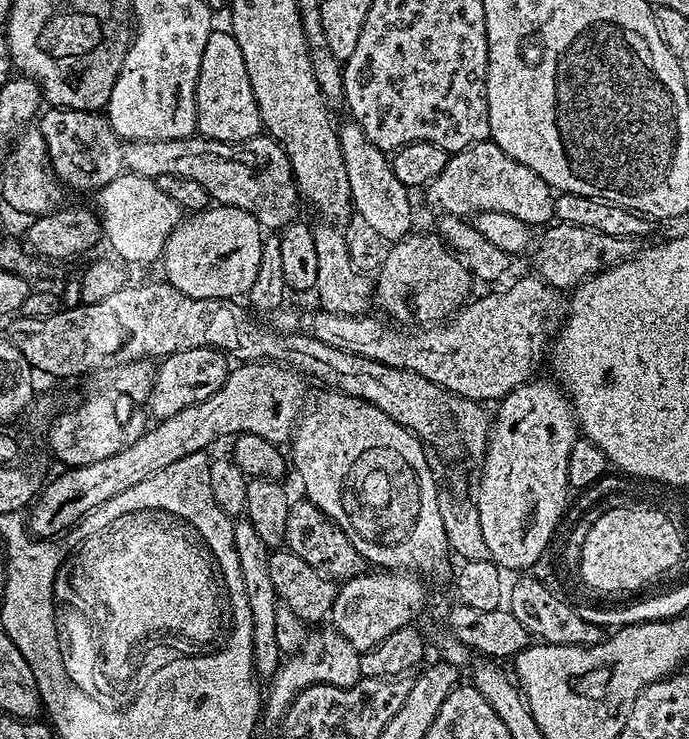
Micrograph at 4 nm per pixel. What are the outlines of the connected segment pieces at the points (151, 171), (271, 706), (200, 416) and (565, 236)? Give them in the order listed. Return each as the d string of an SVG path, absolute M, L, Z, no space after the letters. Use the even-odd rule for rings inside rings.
M193 134L169 140L129 140L121 147L124 168L156 180L162 174L190 178L206 190L209 201L226 208L246 210L264 230L283 230L297 219L296 203L302 197L296 186L292 163L279 140L261 134L237 144L207 140Z
M331 626L324 627L316 630L321 630L321 632L313 631L304 645L300 647L299 652L294 656L287 657L287 659L281 663L280 669L272 676L266 688L266 695L262 700L263 719L265 716L268 720L276 720L276 722L283 721L293 698L295 698L303 688L309 688L312 684L333 684L339 688L349 688L362 679L360 674L360 653L357 652L354 646L350 646L350 642L346 642L346 638L342 638L342 634L338 634L335 628Z
M244 362L239 366L241 368L233 367L229 371L226 382L214 395L194 406L186 406L186 410L178 410L178 414L156 422L153 428L151 425L142 434L142 438L134 442L134 446L126 450L118 450L114 458L102 458L102 462L90 462L90 466L61 471L61 476L53 484L48 484L45 488L43 485L42 491L26 512L29 532L37 538L55 538L80 523L99 504L110 502L110 498L122 494L122 490L130 490L130 486L138 486L138 482L146 482L146 478L158 474L158 470L166 470L170 462L178 462L178 458L186 458L195 452L211 449L211 444L215 440L222 439L223 436L232 438L239 433L249 432L283 445L291 437L302 415L300 384L296 381L297 373L283 364L271 362Z
M556 222L541 232L544 233L541 236L539 233L531 253L532 264L536 267L533 268L535 275L545 280L552 288L561 290L575 289L576 285L583 284L592 276L612 268L615 264L621 264L638 248L635 240L614 238L614 234L602 234L602 230L590 230L590 226L570 226Z

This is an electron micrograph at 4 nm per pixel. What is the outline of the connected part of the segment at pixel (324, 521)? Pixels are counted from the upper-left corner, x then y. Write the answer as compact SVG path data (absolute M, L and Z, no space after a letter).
M307 498L293 499L288 506L288 521L286 522L286 548L287 551L298 554L302 562L307 562L318 570L318 574L327 577L328 580L343 582L351 576L363 576L366 571L364 557L354 550L354 542L342 534L342 530L314 502Z

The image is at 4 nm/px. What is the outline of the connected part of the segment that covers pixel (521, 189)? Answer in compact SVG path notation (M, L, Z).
M491 139L451 153L446 170L427 185L427 192L429 202L437 204L441 213L463 218L471 218L477 212L497 212L514 214L514 218L522 218L522 222L533 226L544 226L554 216L553 189L545 180L538 178L530 166L522 166L522 162L510 158L510 154L492 143Z

